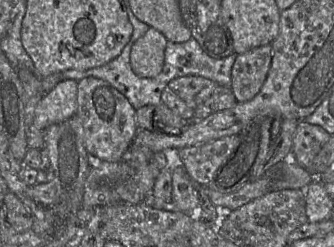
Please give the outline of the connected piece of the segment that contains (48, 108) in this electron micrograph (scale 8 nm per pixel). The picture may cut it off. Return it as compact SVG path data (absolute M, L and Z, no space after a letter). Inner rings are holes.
M63 80L44 95L35 109L35 126L44 131L52 124L61 123L77 112L78 82Z

